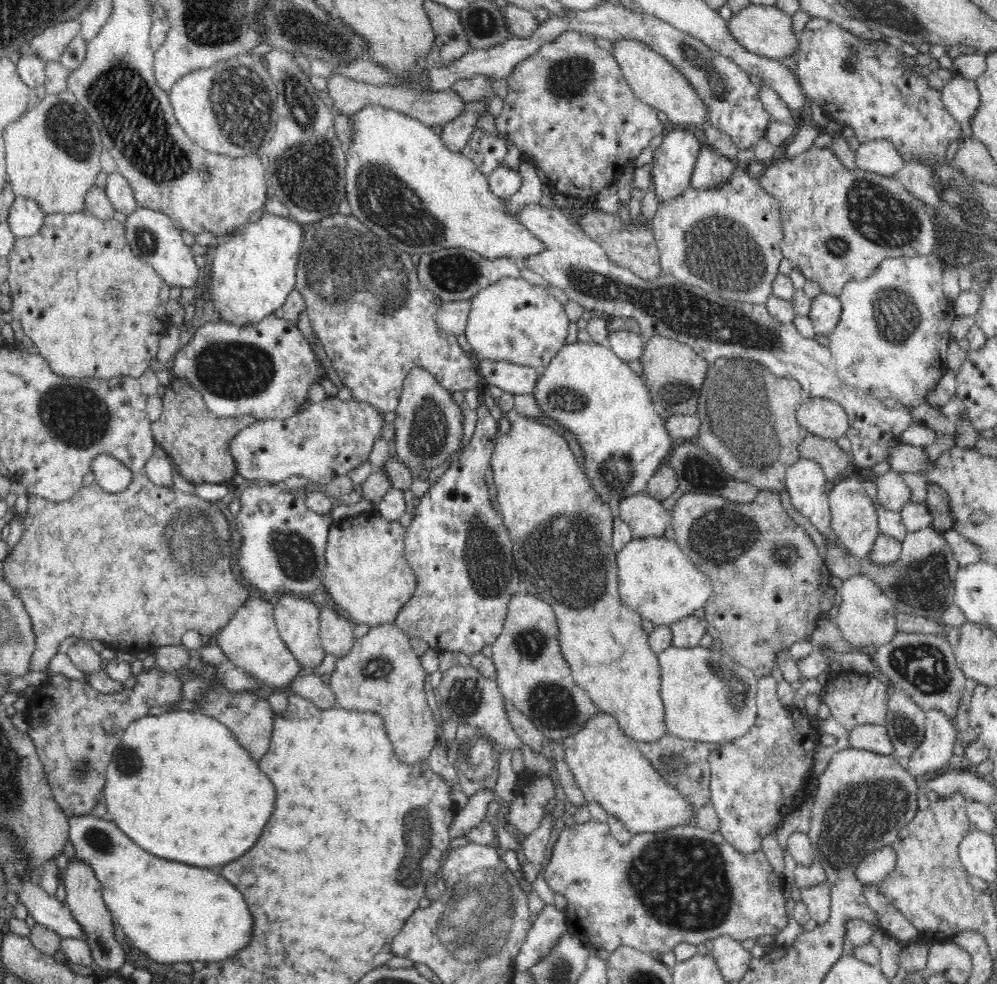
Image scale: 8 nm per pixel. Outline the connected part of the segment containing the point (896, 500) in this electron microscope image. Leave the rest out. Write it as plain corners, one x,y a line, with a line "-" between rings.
890,470
877,478
879,504
885,510
900,513
906,504
911,503
912,490
906,486
902,474

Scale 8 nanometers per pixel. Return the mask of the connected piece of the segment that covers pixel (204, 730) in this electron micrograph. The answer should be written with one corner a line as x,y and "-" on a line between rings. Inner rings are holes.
165,711
161,715
146,715
125,728
121,736
121,742
113,749
112,756
108,759
104,784
104,803
107,807
106,818
116,823
136,844
145,851
161,859
189,864
193,867
217,870
224,864
234,862
236,858
244,856
260,838
264,826
268,824
274,802
276,802
276,788
270,782
270,778
258,767
258,762
250,756
250,753
235,739
233,732
227,725
220,723
211,716
206,716
199,711

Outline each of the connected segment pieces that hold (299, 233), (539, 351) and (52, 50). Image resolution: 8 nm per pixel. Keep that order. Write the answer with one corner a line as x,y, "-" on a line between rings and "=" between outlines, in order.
268,212
257,222
247,222
216,248
210,296
222,322
238,326
256,324
286,302
288,294
296,288
296,262
303,238
304,231
298,221
=
504,276
482,288
470,300
470,314
464,334
476,359
506,361
542,370
565,345
568,323
564,305
547,287
530,284
522,276
=
79,20
57,23
54,27
44,30
40,35
30,40
30,52
40,55
40,59
56,61
64,54
67,46
81,34

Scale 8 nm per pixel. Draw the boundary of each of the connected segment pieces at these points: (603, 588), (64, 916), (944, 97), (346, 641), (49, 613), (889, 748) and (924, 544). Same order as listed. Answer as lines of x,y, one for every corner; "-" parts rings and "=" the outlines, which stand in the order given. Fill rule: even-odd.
512,410
505,415
512,427
505,434
499,433
496,438
496,445
491,457
490,467
494,472
494,483
496,485
496,498
498,500
498,508
504,518
504,525
508,527
510,539
512,539
512,550
514,561
516,561
516,569
521,574
521,589
519,592
526,592
536,595
542,601
552,605
556,621
558,621
558,643
560,643
560,651
564,655
564,659
568,661
570,670
575,682
589,694
598,710
611,714
620,724
624,733
628,737
639,742
652,742
658,740
662,736
668,735
669,731
665,724
664,703
660,697
660,663
658,663
658,655
650,648
648,643
648,633
642,629
642,616
640,613
626,607
620,601
619,581
618,581
618,565
616,565
616,550
612,544
612,524
615,520
615,512
608,504
605,504
600,495
592,487
590,480
586,477
585,472
579,466
574,452
570,450
570,446
566,441
566,437
558,434
553,427
546,424
540,424
530,419
530,417
521,415
=
37,877
28,880
20,878
20,882
19,900
36,923
47,926
62,939
87,940
83,926
74,919
68,905
56,896
48,895
=
958,74
954,75
941,90
941,100
944,107
948,110
948,113
956,119
958,123
966,127
970,127
970,120
974,119
980,107
980,98
981,94
980,91
978,91
975,80
960,77
=
324,608
320,616
320,640
322,648
337,658
351,651
355,644
354,626
334,610
=
144,471
134,473
128,489
118,493
105,492
96,482
92,482
62,503
52,502
38,495
28,495
27,500
28,510
22,516
25,529
13,553
2,562
1,574
6,577
6,583
18,593
17,596
20,597
25,611
31,618
33,634
35,634
35,649
28,670
47,671
49,661
58,652
60,642
70,636
82,638
87,642
94,639
100,640
124,656
162,646
180,646
182,635
188,630
196,630
205,640
211,640
232,620
236,610
250,599
250,589
248,590
240,582
240,569
236,567
236,552
240,548
240,536
236,536
236,531
232,532
232,524
228,523
228,516
224,516
224,508
220,508
220,504
210,504
208,500
201,499
196,494
192,495
192,492
157,486
150,481
=
860,724
848,732
848,738
850,746
858,750
866,750
882,756
895,753
885,726
=
931,527
909,532
901,542
900,558
887,565
876,565
859,558
860,575
870,578
900,612
927,619
941,618
948,606
955,603
954,585
960,565
954,551
944,539
944,532

